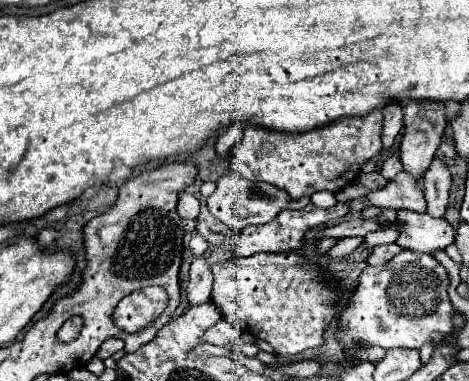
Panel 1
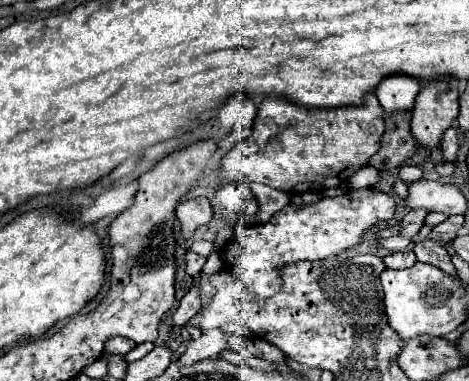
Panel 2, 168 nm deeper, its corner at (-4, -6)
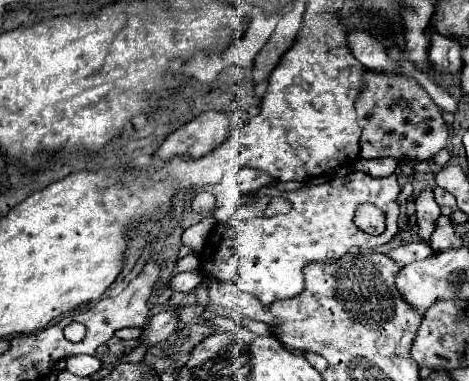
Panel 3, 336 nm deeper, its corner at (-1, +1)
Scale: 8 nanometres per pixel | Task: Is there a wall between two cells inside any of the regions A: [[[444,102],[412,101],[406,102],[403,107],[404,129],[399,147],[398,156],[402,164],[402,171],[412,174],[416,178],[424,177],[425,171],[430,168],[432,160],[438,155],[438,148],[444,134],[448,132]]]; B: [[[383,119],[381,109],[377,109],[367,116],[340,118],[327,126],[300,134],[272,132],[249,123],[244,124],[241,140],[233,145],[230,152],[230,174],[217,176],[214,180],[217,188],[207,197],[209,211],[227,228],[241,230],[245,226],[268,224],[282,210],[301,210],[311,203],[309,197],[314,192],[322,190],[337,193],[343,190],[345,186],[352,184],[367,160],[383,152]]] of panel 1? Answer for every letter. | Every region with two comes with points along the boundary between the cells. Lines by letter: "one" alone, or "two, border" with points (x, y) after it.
A: one
B: two, border (230, 172), (251, 181), (268, 182), (283, 189), (293, 198), (308, 197)

